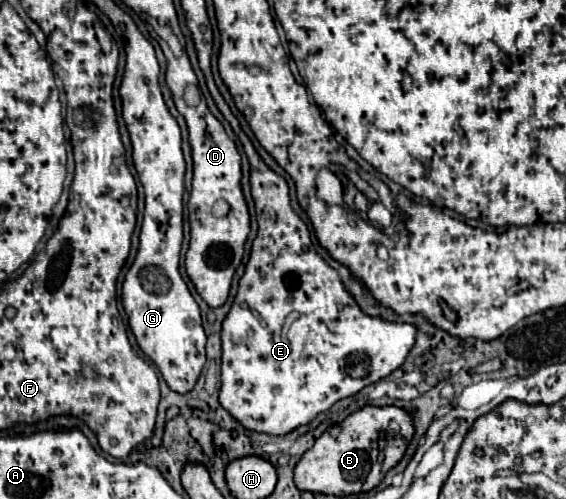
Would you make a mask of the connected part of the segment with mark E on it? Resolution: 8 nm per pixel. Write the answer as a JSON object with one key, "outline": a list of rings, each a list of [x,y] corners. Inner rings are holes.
{"outline":[[[222,98],[216,106],[230,122],[234,134],[240,138],[250,162],[250,192],[256,204],[258,234],[252,242],[250,260],[230,312],[222,322],[222,388],[218,400],[246,430],[282,436],[298,426],[310,424],[320,412],[334,402],[360,392],[364,386],[378,382],[404,364],[408,352],[416,342],[416,326],[408,322],[386,322],[378,316],[368,316],[360,310],[354,296],[344,288],[338,272],[324,262],[316,252],[308,226],[292,210],[288,182],[280,178],[254,150],[250,138],[242,132],[238,118],[232,114]],[[286,316],[294,316],[290,328],[282,328]]]}

